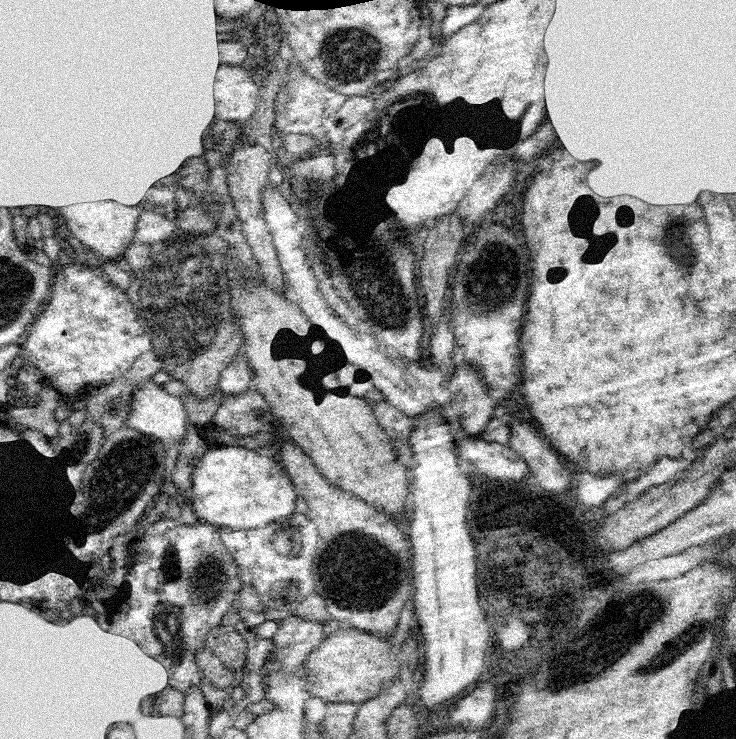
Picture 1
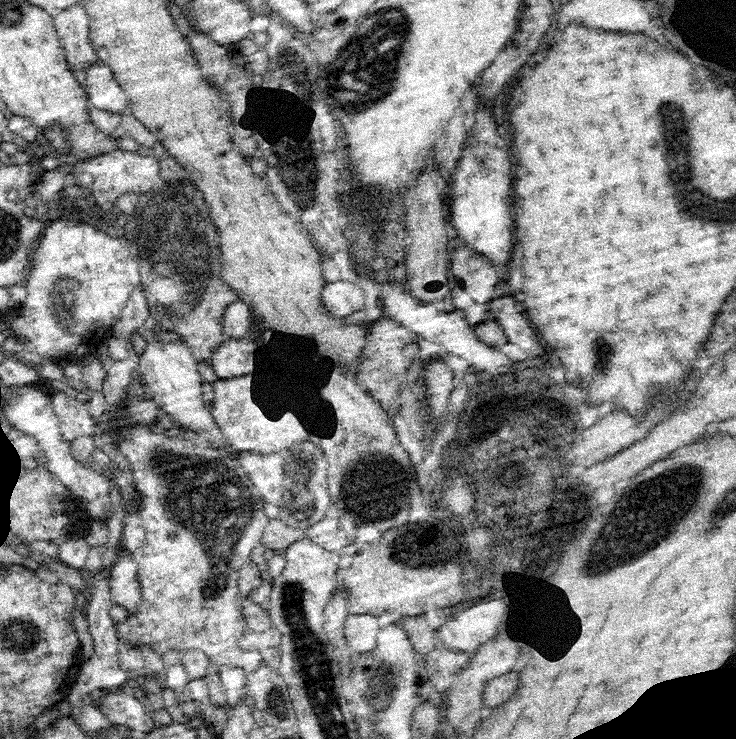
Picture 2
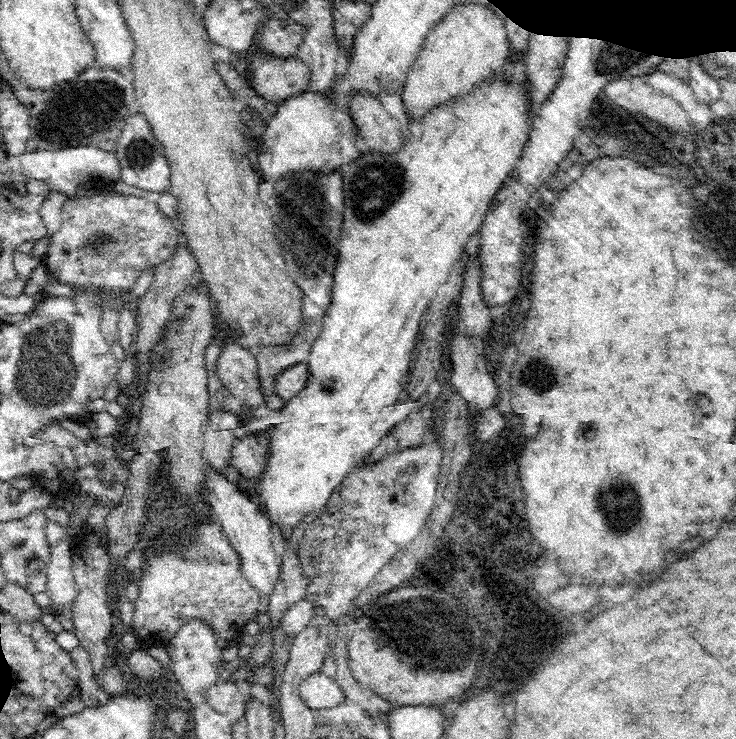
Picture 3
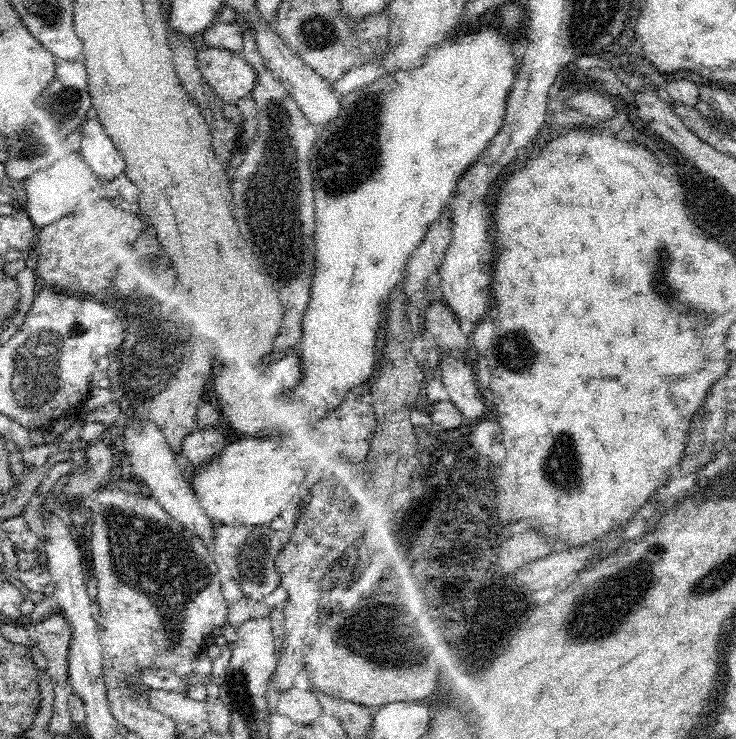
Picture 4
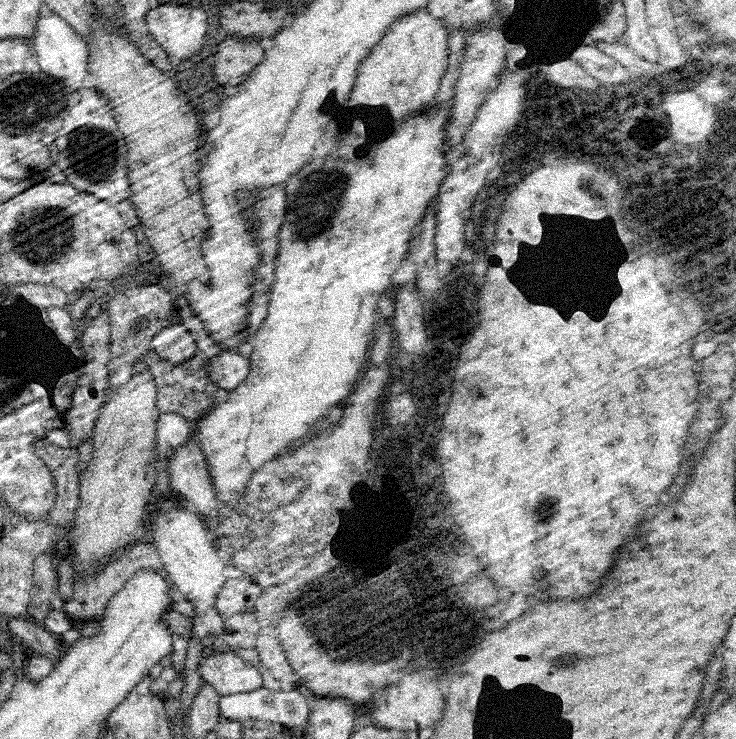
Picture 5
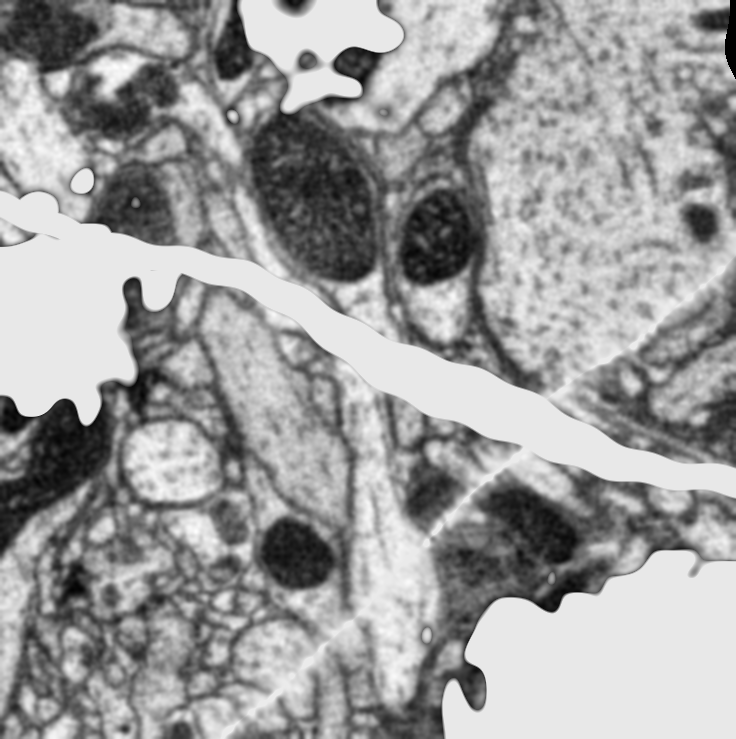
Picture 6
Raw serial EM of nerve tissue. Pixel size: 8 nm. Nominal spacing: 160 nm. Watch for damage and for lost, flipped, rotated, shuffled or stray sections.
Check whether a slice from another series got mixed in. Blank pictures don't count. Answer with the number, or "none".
none

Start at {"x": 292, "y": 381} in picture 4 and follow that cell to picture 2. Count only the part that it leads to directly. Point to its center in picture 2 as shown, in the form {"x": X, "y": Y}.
{"x": 341, "y": 299}

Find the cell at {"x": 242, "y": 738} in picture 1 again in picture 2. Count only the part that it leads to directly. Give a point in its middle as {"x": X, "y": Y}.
{"x": 270, "y": 693}

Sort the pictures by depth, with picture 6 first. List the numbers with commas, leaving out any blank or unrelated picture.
6, 1, 2, 4, 3, 5

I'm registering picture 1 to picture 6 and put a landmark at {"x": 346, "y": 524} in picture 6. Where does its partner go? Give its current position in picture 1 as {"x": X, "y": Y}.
{"x": 410, "y": 538}

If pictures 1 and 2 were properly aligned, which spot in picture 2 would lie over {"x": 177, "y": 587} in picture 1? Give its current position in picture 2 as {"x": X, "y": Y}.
{"x": 196, "y": 515}

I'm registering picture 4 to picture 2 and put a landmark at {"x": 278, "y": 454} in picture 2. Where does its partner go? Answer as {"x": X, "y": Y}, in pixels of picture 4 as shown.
{"x": 243, "y": 525}

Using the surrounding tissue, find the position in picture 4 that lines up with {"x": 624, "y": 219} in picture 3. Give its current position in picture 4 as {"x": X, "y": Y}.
{"x": 591, "y": 204}

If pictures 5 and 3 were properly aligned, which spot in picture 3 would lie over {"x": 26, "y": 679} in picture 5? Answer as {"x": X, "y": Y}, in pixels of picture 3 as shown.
{"x": 97, "y": 689}

